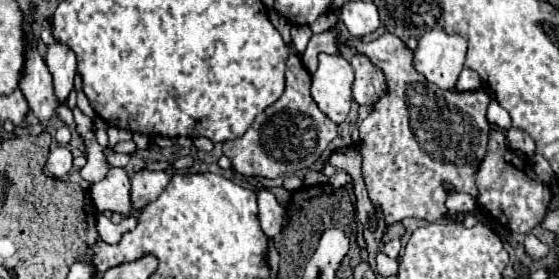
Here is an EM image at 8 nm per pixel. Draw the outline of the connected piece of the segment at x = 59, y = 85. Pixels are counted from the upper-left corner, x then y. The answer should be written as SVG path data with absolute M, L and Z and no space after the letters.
M50 17L42 21L42 41L46 43L46 65L54 77L54 91L60 103L66 101L68 93L74 87L76 75L76 55L64 43L58 43L50 31Z

